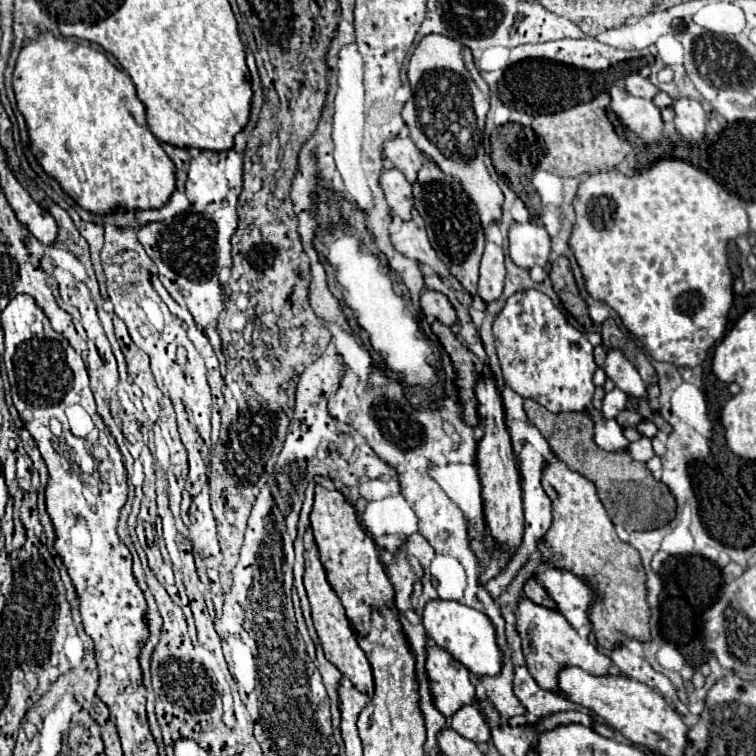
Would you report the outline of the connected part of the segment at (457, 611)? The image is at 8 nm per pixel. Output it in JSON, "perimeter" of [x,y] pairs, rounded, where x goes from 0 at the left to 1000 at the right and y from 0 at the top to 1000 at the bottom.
{"perimeter":[[[570,794],[560,810],[560,828],[565,839],[583,852],[602,873],[607,873],[618,886],[631,894],[655,894],[663,886],[663,860],[655,849],[655,831],[649,820],[620,802],[612,802],[602,794]]]}

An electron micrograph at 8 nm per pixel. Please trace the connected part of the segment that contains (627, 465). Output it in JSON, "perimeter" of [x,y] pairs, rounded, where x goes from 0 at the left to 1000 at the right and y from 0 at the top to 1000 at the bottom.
{"perimeter":[[[694,529],[694,545],[700,558],[713,566],[716,577],[726,585],[734,603],[787,640],[792,661],[798,664],[813,696],[821,696],[829,704],[864,701],[880,696],[893,683],[893,659],[880,643],[874,643],[861,630],[851,611],[837,608],[832,595],[803,598],[787,587],[784,558],[779,550],[774,550],[771,545],[750,545],[742,550],[731,550],[726,542],[716,540],[716,534],[705,529]]]}

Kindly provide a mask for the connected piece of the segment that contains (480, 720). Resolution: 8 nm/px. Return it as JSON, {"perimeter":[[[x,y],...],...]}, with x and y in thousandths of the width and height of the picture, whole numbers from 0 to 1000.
{"perimeter":[[[628,931],[610,934],[599,947],[597,947],[597,963],[607,968],[612,976],[623,981],[647,981],[647,960],[636,944],[636,939]]]}

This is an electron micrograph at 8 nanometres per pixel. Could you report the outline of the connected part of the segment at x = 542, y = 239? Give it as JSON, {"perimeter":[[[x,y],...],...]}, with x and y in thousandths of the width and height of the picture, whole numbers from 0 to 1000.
{"perimeter":[[[694,294],[673,302],[673,339],[684,352],[724,352],[726,328],[726,310],[716,296]]]}

